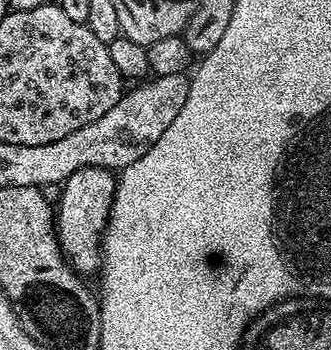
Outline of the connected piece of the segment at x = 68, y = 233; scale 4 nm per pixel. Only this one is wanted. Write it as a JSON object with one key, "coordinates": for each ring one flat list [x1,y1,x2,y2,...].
{"coordinates":[[89,167,69,175,59,193,59,205,55,209,55,231,59,235,59,245,72,269,80,275,94,274,101,265,101,242,111,214,111,204,115,198,117,177,110,169]]}

